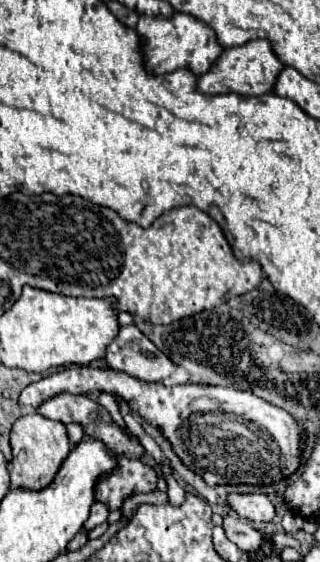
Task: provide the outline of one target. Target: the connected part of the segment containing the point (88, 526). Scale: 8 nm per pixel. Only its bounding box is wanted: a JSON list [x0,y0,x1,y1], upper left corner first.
[82,503,108,531]

